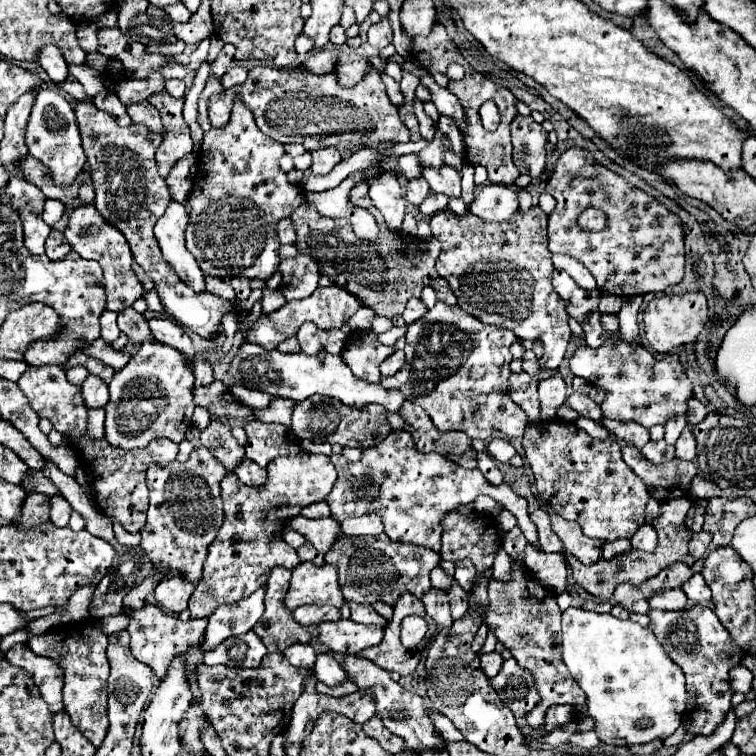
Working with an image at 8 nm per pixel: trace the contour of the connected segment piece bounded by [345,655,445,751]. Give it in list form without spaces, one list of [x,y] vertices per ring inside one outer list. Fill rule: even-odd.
[[[347,655],[345,657],[345,671],[347,675],[359,685],[359,689],[371,689],[373,695],[375,695],[375,707],[377,707],[377,715],[383,719],[383,725],[399,735],[401,739],[405,739],[407,747],[417,751],[417,749],[435,749],[435,751],[441,751],[445,749],[445,741],[443,737],[439,735],[439,731],[435,729],[435,725],[431,723],[429,719],[429,707],[427,703],[423,701],[423,697],[419,697],[417,693],[401,687],[399,683],[395,683],[387,671],[379,669],[375,663],[363,659],[363,657],[357,657],[357,655]]]

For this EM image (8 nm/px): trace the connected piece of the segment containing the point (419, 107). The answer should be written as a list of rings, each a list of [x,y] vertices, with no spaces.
[[[419,99],[415,101],[415,115],[417,115],[417,119],[419,119],[421,137],[427,139],[427,141],[433,141],[433,135],[437,133],[437,123],[435,123],[429,115],[425,115],[425,111],[423,111],[423,103],[421,103]]]

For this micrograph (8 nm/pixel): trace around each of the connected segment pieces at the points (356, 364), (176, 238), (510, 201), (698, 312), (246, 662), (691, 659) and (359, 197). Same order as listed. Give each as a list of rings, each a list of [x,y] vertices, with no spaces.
[[[351,331],[341,351],[341,357],[347,361],[351,371],[369,383],[379,383],[379,365],[385,361],[395,347],[385,347],[379,343],[377,333],[373,331]]]
[[[171,201],[163,217],[155,223],[155,237],[163,251],[163,257],[173,265],[175,273],[189,285],[193,291],[205,291],[203,271],[199,269],[193,255],[185,249],[185,227],[187,213],[185,207],[177,201]]]
[[[485,185],[475,197],[475,203],[469,205],[471,213],[485,221],[507,221],[519,209],[517,193],[511,187],[503,185]]]
[[[703,293],[655,297],[643,313],[645,339],[657,353],[671,353],[675,347],[693,343],[697,335],[703,331],[705,323],[707,323],[707,301]]]
[[[247,631],[245,635],[235,635],[233,639],[217,645],[209,655],[205,655],[205,665],[227,665],[227,667],[259,667],[267,649],[261,639]]]
[[[693,605],[681,611],[657,611],[649,613],[649,629],[655,633],[657,641],[663,645],[667,655],[681,667],[685,673],[687,687],[687,717],[683,723],[685,731],[691,735],[711,735],[719,723],[725,721],[725,715],[731,709],[733,689],[729,685],[731,659],[737,657],[737,665],[743,659],[741,647],[737,647],[729,635],[729,631],[721,625],[715,611],[711,607]]]
[[[365,181],[357,183],[357,185],[353,187],[353,191],[351,191],[351,201],[355,201],[355,205],[361,205],[361,207],[369,209],[369,211],[375,215],[375,219],[383,219],[383,217],[381,217],[381,213],[377,211],[377,207],[371,203],[371,199],[369,199],[367,191],[369,191],[369,187],[367,187],[367,183],[365,183]]]

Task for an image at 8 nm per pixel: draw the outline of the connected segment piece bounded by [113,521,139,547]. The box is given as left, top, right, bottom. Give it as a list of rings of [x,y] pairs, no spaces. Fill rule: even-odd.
[[[113,521],[113,531],[115,531],[115,537],[117,537],[117,541],[119,541],[121,545],[125,545],[125,547],[135,547],[135,545],[139,545],[139,533],[129,533],[129,531],[125,531],[125,529],[121,527],[121,523]]]

